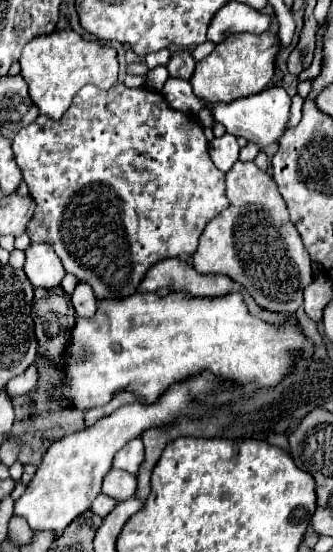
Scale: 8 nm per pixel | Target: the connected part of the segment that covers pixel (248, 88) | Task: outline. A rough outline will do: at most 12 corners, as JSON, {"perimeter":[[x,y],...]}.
{"perimeter":[[270,31],[230,35],[196,63],[194,95],[214,105],[260,93],[280,51]]}

